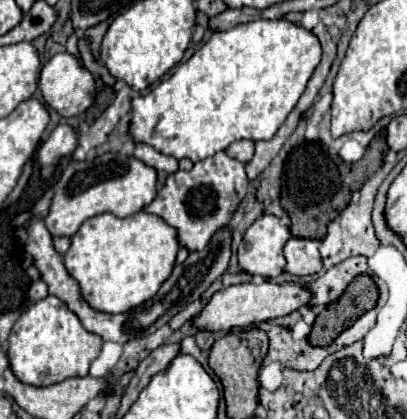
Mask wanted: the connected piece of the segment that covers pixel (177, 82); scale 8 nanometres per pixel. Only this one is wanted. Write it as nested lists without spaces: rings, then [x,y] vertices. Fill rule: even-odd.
[[[254,20],[238,24],[234,30],[214,32],[190,60],[174,70],[172,76],[160,80],[146,96],[132,98],[132,120],[128,134],[138,144],[148,144],[162,154],[174,156],[176,160],[190,158],[192,162],[214,156],[240,138],[254,142],[270,140],[302,96],[320,56],[322,48],[318,38],[286,20]]]

